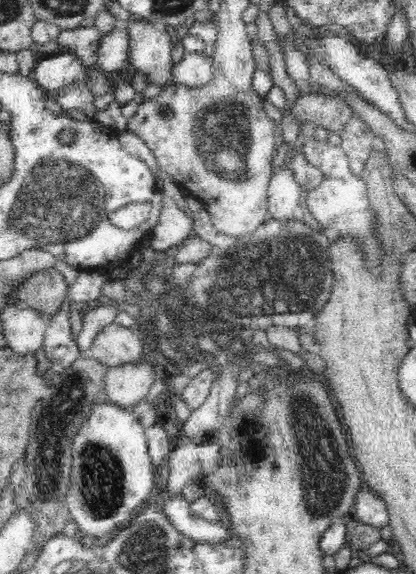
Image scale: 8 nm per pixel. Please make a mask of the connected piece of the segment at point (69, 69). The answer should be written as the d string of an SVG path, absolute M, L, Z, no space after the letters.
M57 51L36 63L32 79L49 96L59 96L64 87L76 82L82 71L82 61L74 53Z

